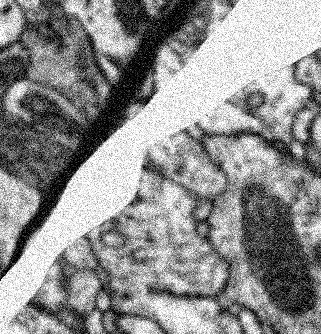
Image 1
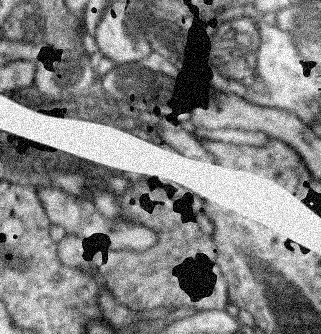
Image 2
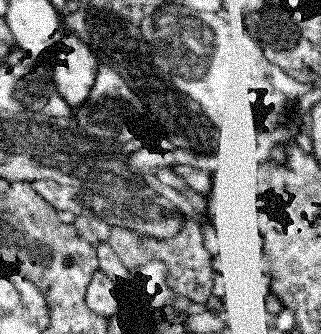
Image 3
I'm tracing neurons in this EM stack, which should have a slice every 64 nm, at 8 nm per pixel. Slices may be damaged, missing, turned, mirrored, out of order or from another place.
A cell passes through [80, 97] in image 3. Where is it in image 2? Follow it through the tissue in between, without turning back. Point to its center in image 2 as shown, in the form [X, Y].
[120, 38]

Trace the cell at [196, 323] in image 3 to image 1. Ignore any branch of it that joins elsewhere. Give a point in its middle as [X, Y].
[199, 318]

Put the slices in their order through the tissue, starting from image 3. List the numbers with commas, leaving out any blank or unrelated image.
3, 2, 1

